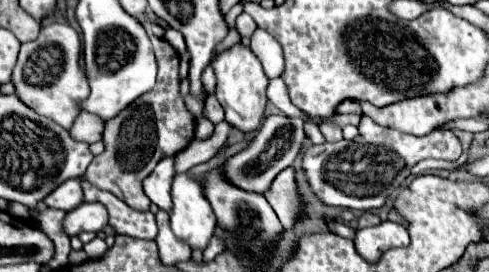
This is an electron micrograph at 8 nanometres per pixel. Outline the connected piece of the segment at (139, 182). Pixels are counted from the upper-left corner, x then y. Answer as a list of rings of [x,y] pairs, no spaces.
[[[137,18],[137,20],[145,26],[147,36],[153,42],[155,58],[159,64],[157,84],[151,92],[139,96],[139,100],[135,100],[123,112],[119,112],[119,116],[105,122],[105,132],[103,132],[105,150],[93,158],[85,176],[91,184],[113,192],[123,202],[127,202],[131,208],[149,210],[151,200],[143,194],[143,178],[151,174],[151,170],[161,158],[175,156],[177,152],[189,146],[189,142],[195,138],[195,118],[187,110],[185,100],[179,94],[179,54],[177,50],[169,42],[165,42],[163,38],[157,38],[151,32],[151,22],[147,18]]]

